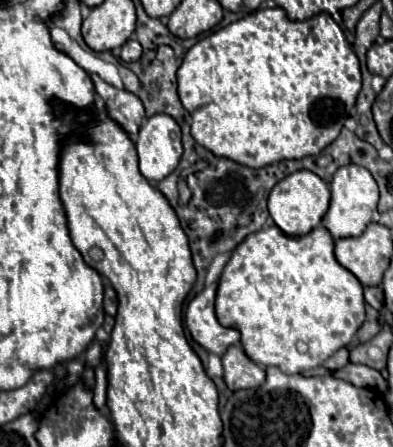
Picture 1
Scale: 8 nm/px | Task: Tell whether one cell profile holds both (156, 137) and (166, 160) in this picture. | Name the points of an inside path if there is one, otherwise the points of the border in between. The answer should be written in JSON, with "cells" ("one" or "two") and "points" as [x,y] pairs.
{"cells":"one","points":[[164,148]]}

